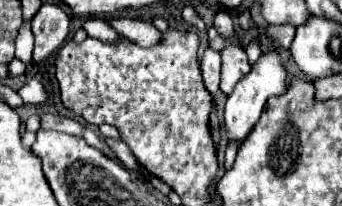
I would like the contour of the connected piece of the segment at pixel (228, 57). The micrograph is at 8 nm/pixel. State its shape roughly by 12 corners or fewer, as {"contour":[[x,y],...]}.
{"contour":[[240,46],[222,54],[220,90],[230,96],[248,74],[248,56]]}

